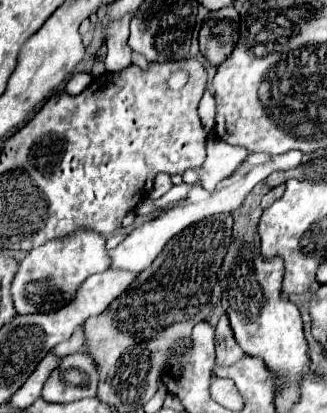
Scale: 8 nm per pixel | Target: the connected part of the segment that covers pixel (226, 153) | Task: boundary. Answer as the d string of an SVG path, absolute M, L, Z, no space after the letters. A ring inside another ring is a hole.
M207 140L207 160L197 170L201 186L213 192L213 188L225 180L225 176L231 176L249 154L247 148L235 148L221 140Z

